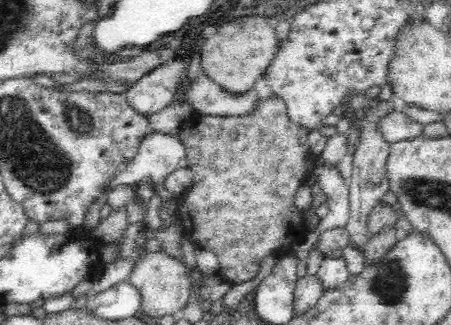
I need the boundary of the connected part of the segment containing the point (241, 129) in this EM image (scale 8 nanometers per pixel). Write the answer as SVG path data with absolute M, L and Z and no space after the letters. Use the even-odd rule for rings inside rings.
M271 96L269 98L259 98L252 102L250 110L243 111L238 116L210 116L197 114L190 120L181 123L178 137L185 144L187 150L187 158L183 165L186 166L193 175L193 184L178 198L179 208L176 214L176 220L180 222L183 237L189 239L197 249L210 251L215 254L218 261L218 272L216 278L222 278L229 281L231 284L240 284L241 282L248 282L256 278L260 264L277 250L279 252L290 252L292 247L302 242L303 238L307 236L308 231L305 229L303 212L296 207L296 192L303 186L308 185L312 179L313 174L308 162L315 159L315 155L310 151L308 144L308 134L311 130L290 121L287 113L286 103L278 97Z

